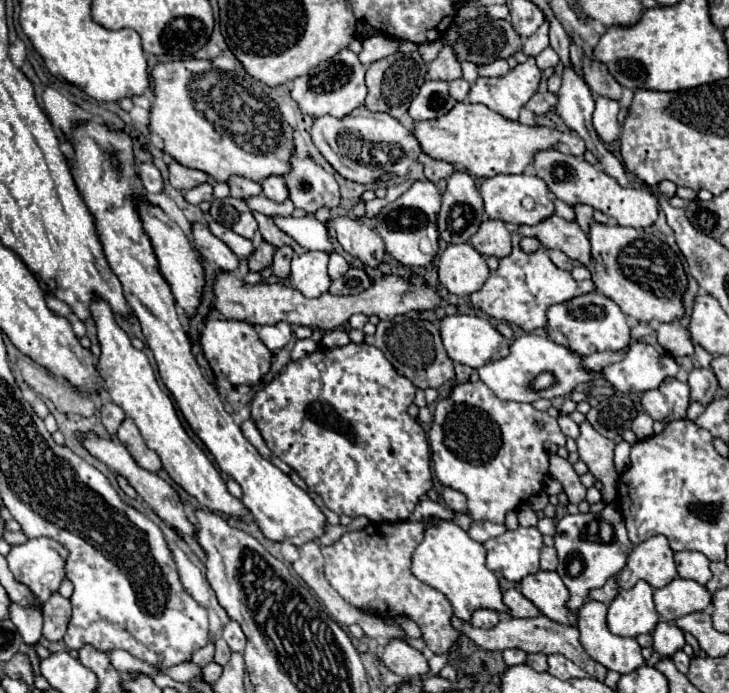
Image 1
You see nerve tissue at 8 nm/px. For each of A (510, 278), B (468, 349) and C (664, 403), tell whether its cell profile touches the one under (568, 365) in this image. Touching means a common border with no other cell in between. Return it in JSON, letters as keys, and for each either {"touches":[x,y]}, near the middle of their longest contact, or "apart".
{"A":{"touches":[528,332]},"B":{"touches":[495,359]},"C":"apart"}

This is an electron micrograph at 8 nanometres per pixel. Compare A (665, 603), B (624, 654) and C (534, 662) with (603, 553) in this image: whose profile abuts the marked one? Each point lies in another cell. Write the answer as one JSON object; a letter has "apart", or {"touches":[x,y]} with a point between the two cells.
{"A":"apart","B":{"touches":[582,603]},"C":"apart"}

